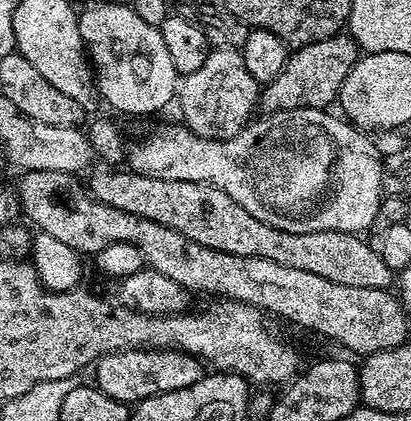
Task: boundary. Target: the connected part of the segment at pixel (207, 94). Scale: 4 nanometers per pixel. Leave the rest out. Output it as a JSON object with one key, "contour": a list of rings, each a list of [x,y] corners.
{"contour":[[[208,51],[205,63],[193,70],[193,74],[182,77],[177,88],[177,105],[183,115],[182,123],[196,136],[210,140],[228,140],[236,136],[256,115],[260,100],[261,86],[253,74],[245,70],[242,51]]]}

